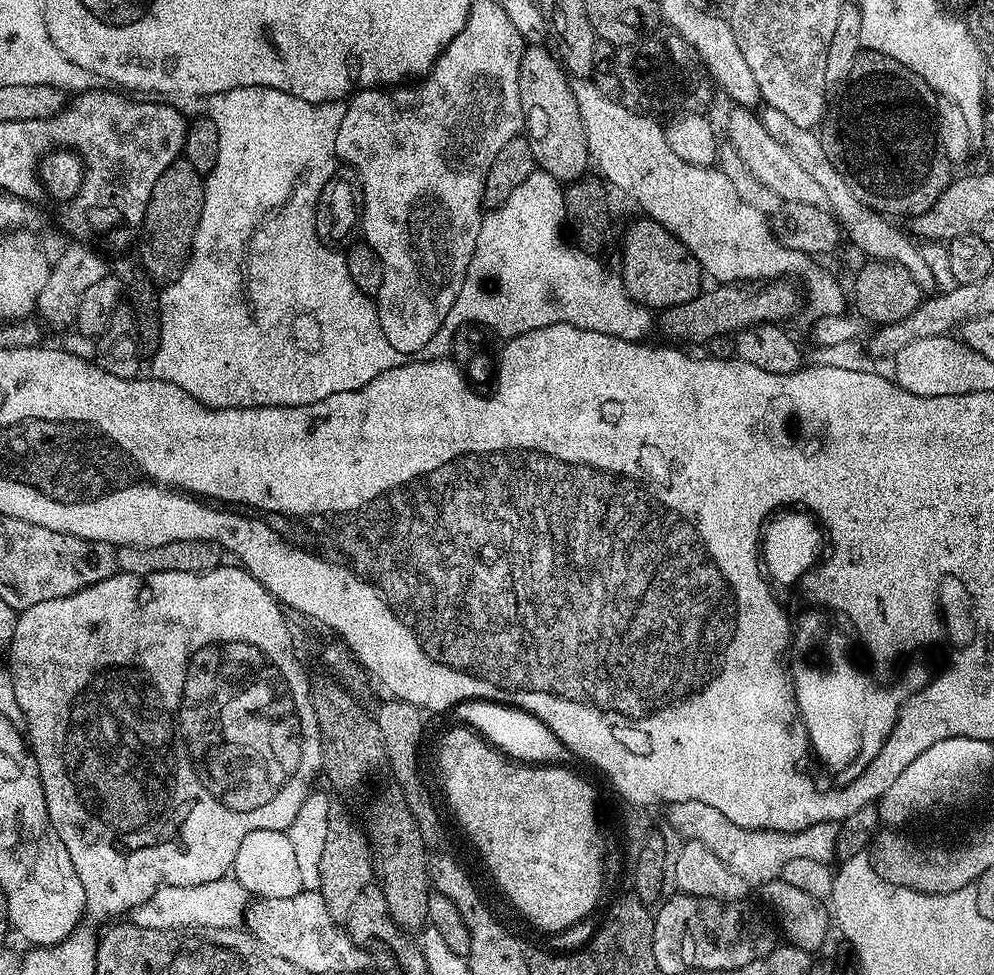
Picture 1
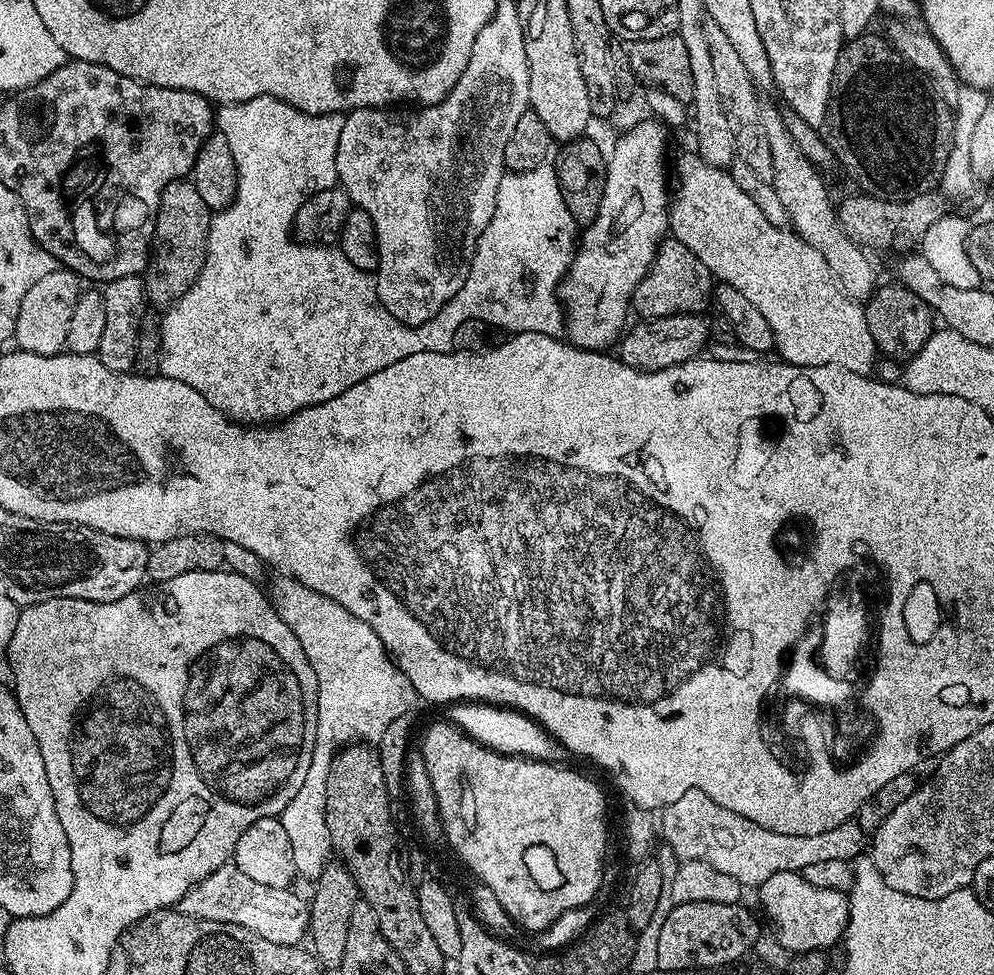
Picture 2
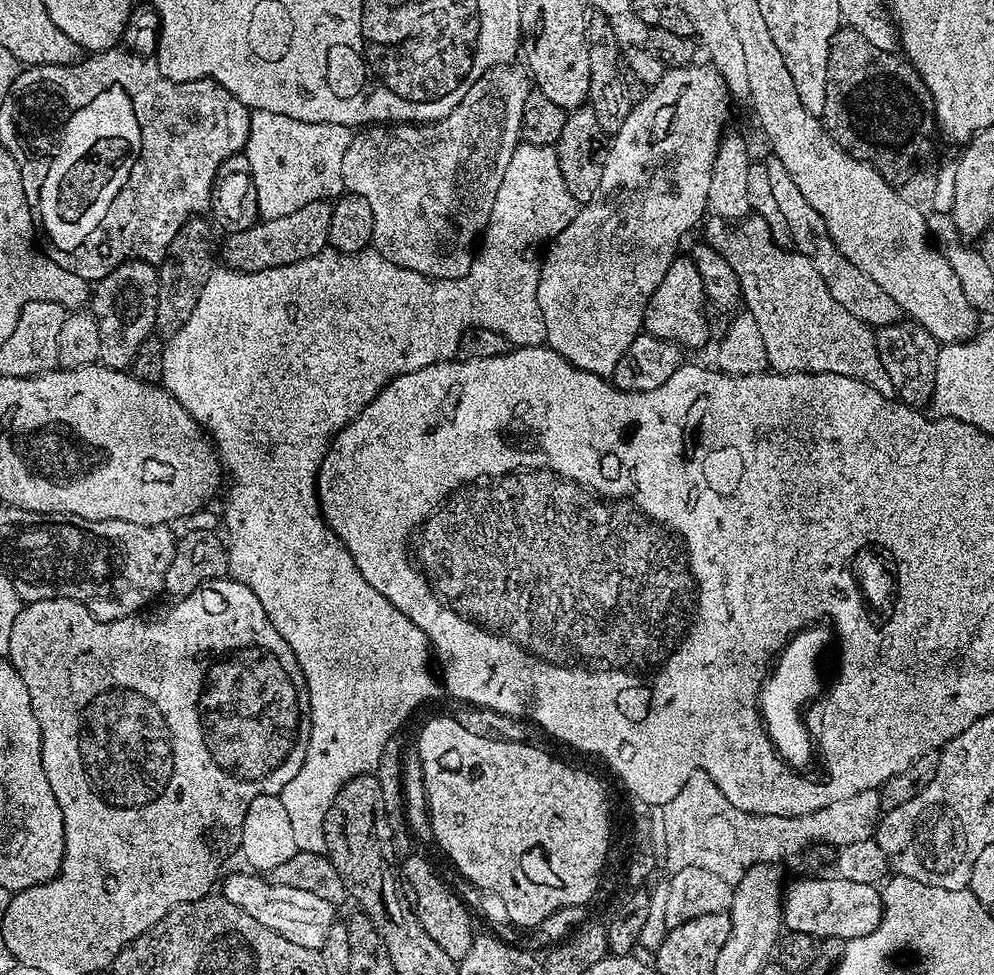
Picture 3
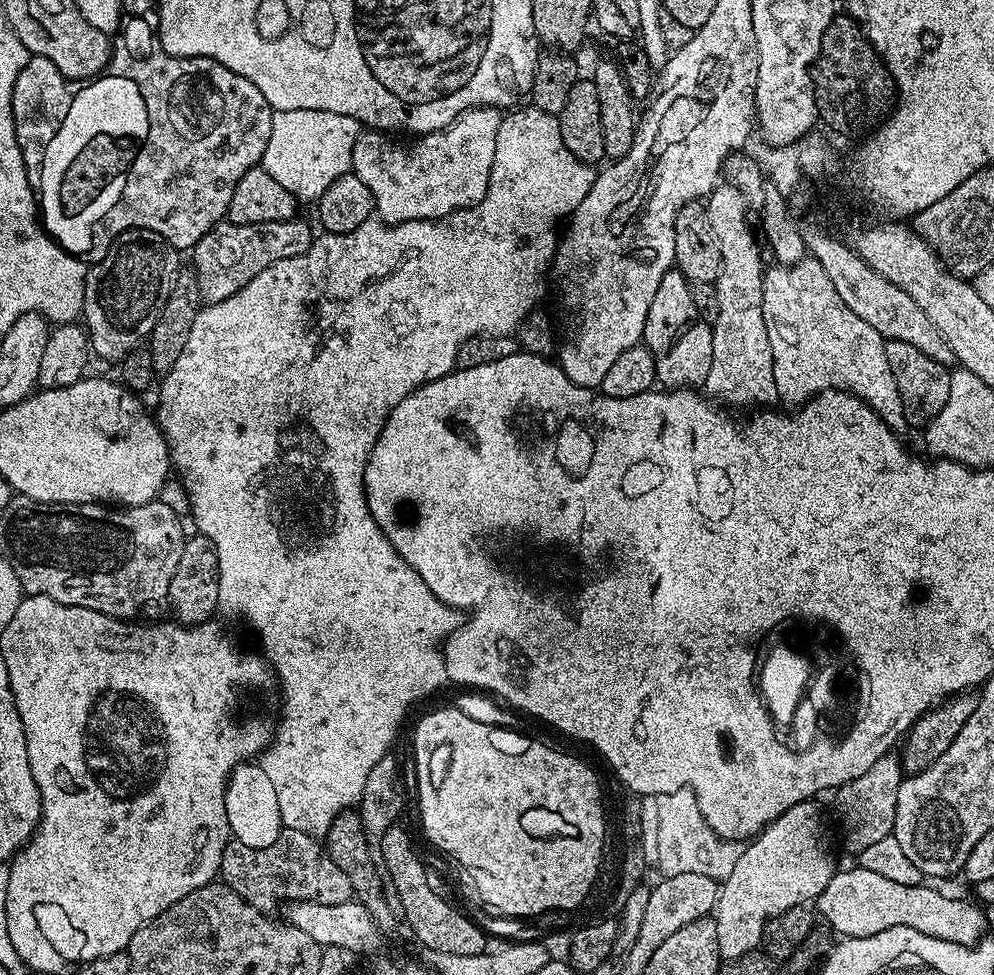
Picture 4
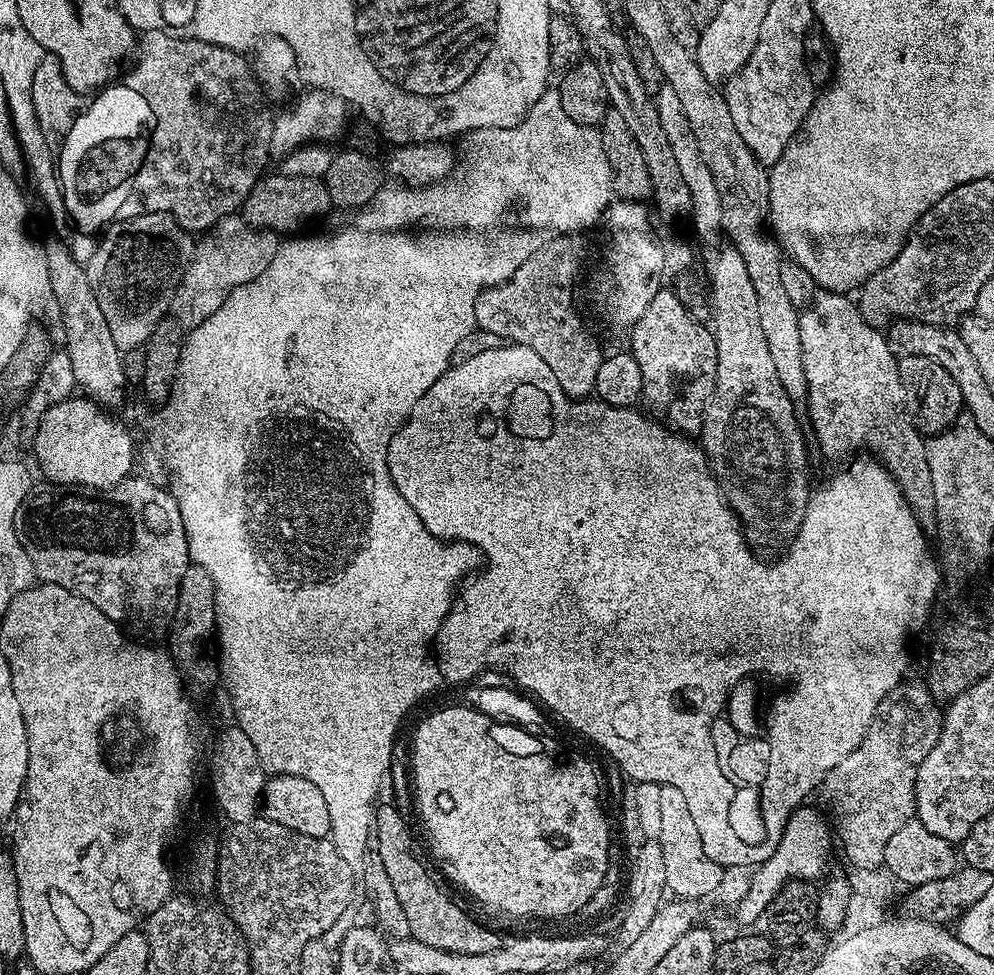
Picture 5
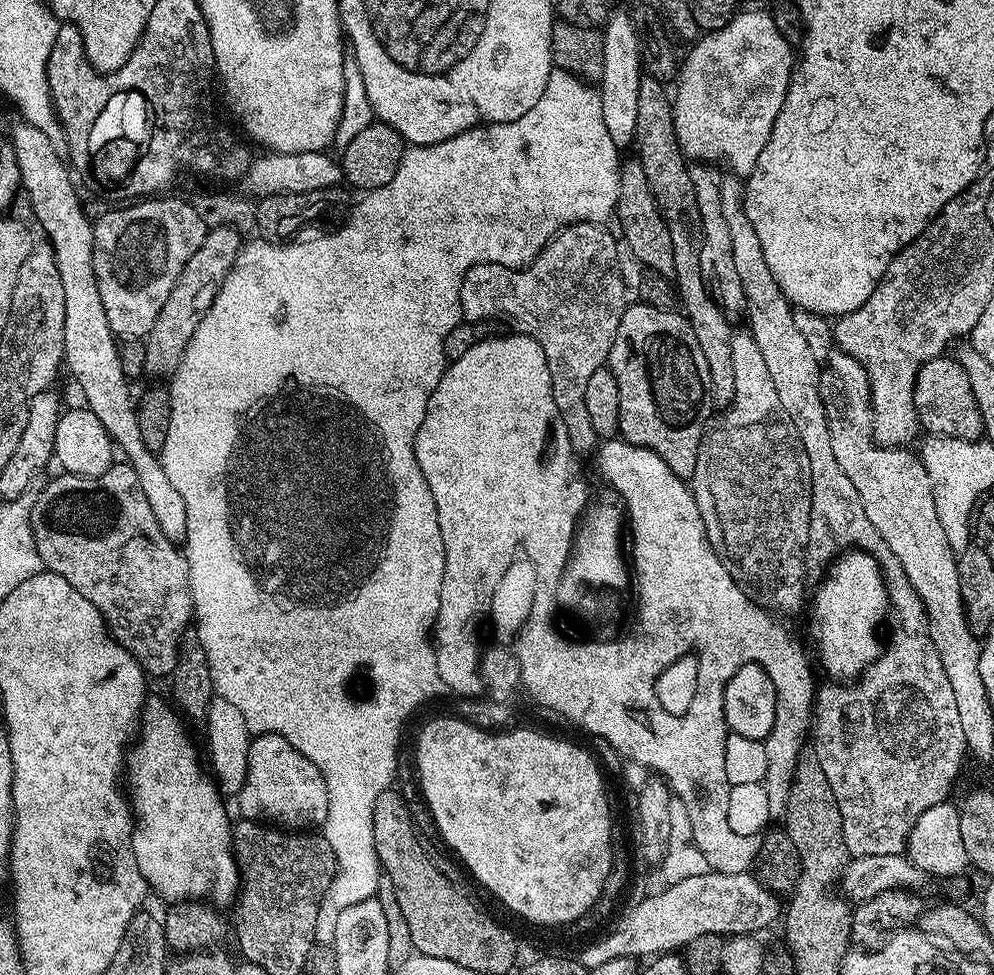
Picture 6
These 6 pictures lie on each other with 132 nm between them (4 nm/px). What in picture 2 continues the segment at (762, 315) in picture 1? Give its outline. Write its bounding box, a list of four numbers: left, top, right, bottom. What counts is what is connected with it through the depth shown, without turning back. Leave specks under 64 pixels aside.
[618,312,710,372]

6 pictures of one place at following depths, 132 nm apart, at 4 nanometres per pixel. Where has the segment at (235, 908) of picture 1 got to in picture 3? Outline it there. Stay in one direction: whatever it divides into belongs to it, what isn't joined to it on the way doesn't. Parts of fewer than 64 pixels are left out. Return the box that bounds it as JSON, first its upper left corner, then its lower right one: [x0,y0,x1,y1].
[222,871,334,950]

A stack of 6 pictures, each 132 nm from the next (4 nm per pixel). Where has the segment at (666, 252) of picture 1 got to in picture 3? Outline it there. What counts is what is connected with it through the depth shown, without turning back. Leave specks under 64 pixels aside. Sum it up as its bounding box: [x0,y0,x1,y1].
[643,255,710,350]

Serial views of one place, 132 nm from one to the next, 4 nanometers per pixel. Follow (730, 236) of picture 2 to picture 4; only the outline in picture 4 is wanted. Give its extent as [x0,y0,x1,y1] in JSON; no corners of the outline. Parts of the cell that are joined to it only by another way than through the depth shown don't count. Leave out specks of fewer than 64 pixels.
[762,254,909,434]

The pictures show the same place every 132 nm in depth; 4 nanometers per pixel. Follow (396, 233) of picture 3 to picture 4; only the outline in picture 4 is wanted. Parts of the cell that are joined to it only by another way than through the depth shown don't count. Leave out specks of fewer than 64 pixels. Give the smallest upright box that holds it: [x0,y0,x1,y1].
[351,108,502,225]

